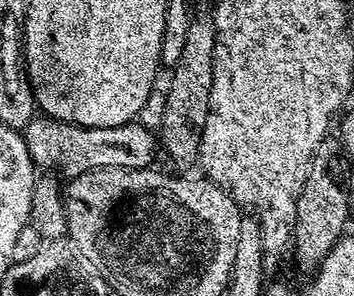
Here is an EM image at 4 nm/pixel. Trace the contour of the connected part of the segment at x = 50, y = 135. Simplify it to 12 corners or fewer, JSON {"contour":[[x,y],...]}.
{"contour":[[37,114],[34,165],[65,178],[147,168],[158,137],[140,122],[84,128]]}

